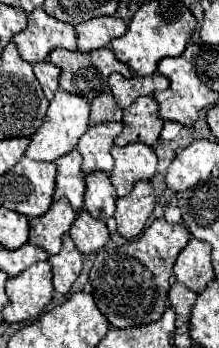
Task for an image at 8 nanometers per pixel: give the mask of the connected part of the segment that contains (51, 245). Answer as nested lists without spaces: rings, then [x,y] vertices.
[[[59,198],[51,208],[29,222],[29,242],[43,248],[47,254],[57,254],[61,250],[61,236],[71,228],[75,220],[75,210],[67,198]]]

